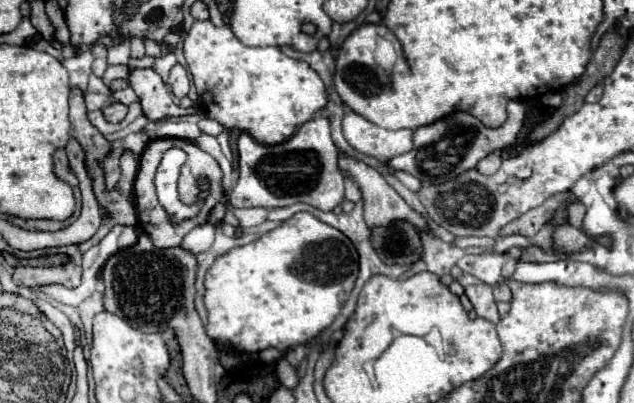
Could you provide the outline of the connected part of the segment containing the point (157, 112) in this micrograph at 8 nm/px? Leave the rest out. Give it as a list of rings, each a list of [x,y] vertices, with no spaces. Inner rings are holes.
[[[133,69],[129,73],[129,85],[137,93],[143,113],[151,121],[159,121],[163,117],[179,117],[179,115],[195,115],[203,113],[205,109],[201,105],[193,105],[189,109],[177,107],[169,95],[169,89],[161,81],[161,77],[155,73],[155,69]]]

